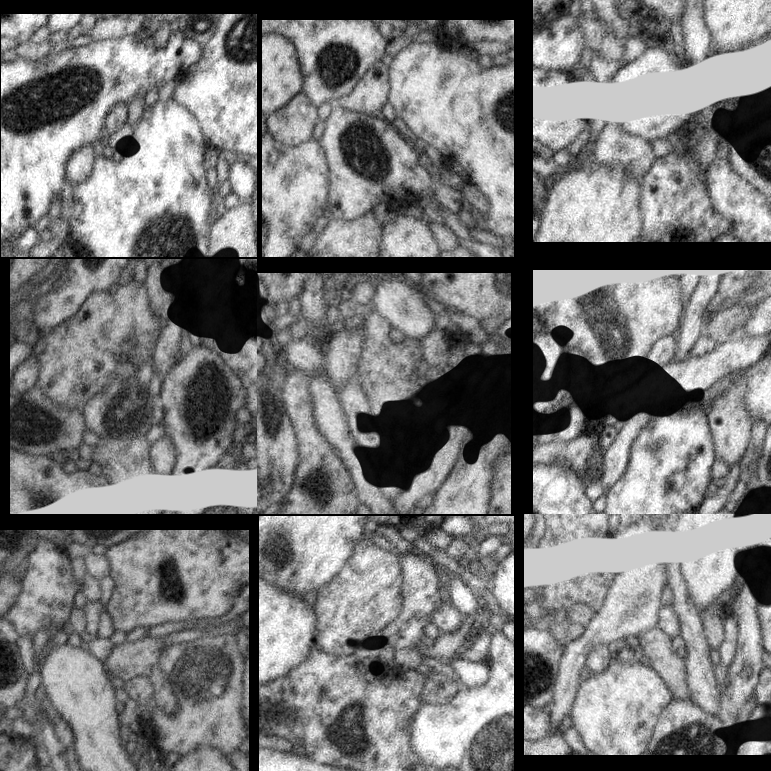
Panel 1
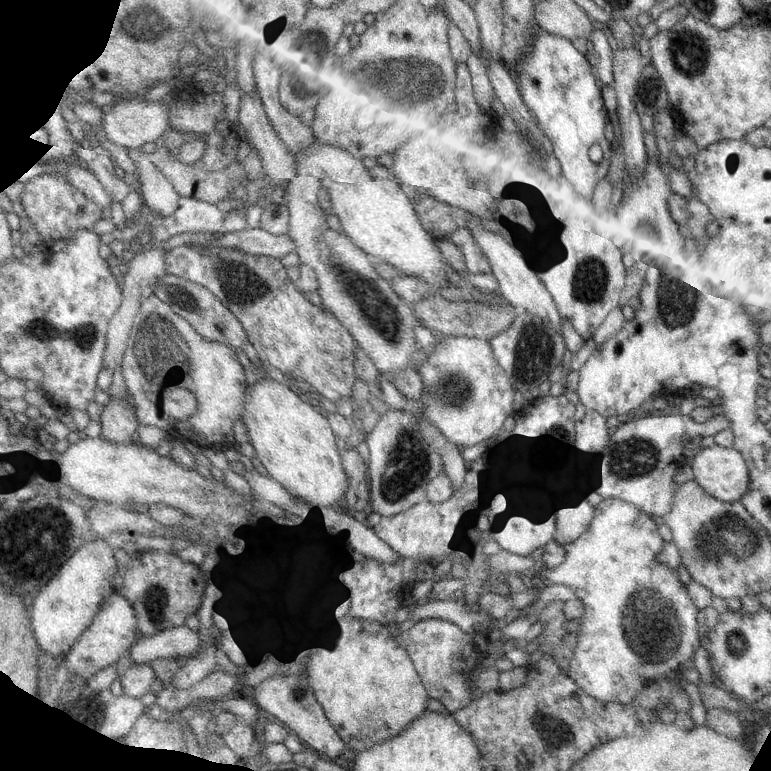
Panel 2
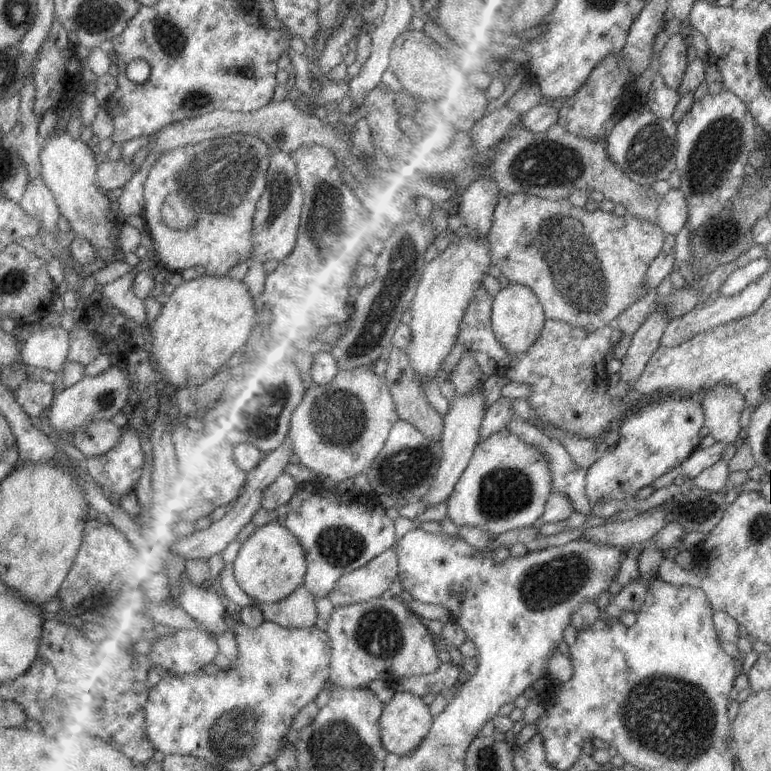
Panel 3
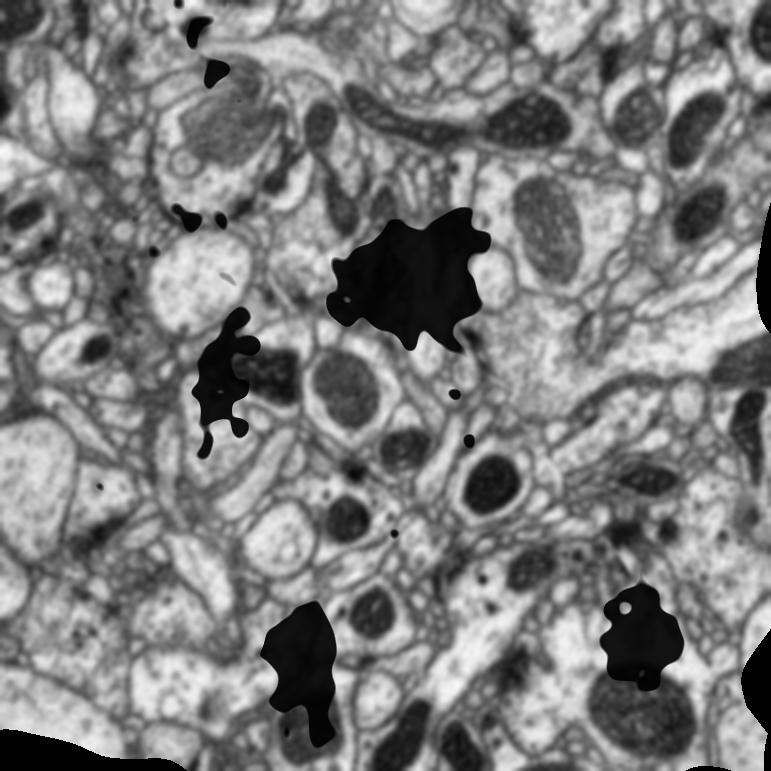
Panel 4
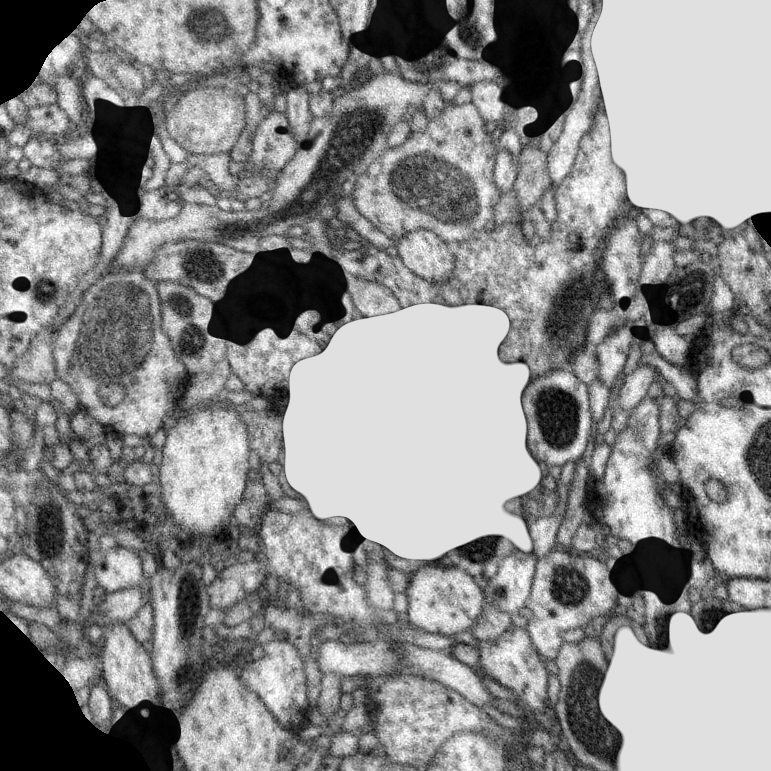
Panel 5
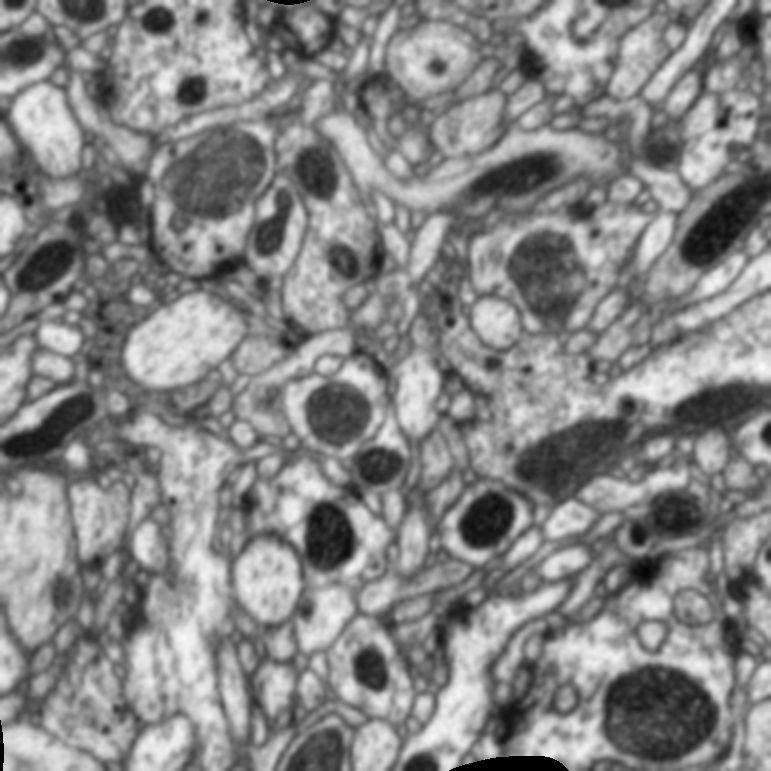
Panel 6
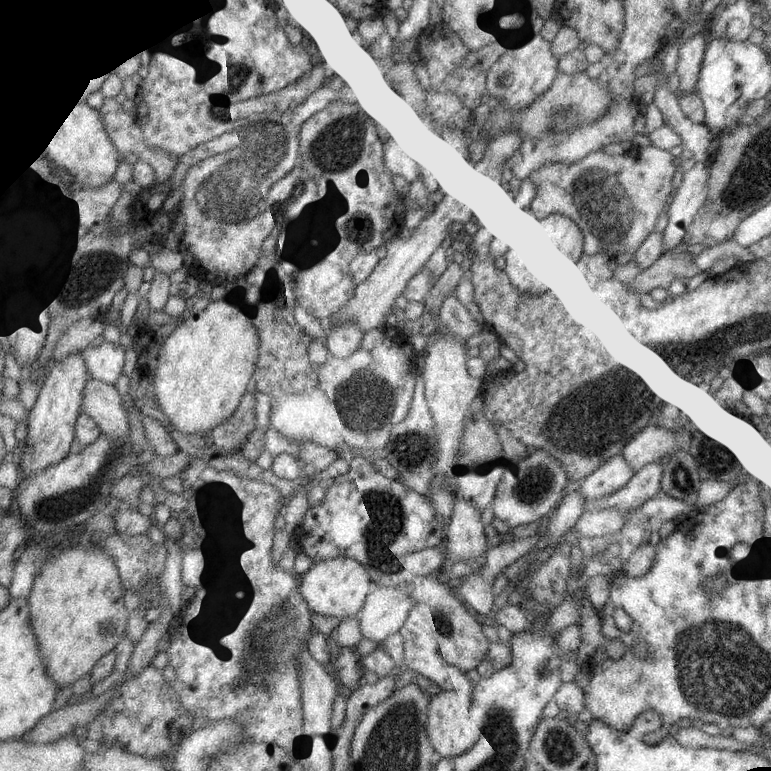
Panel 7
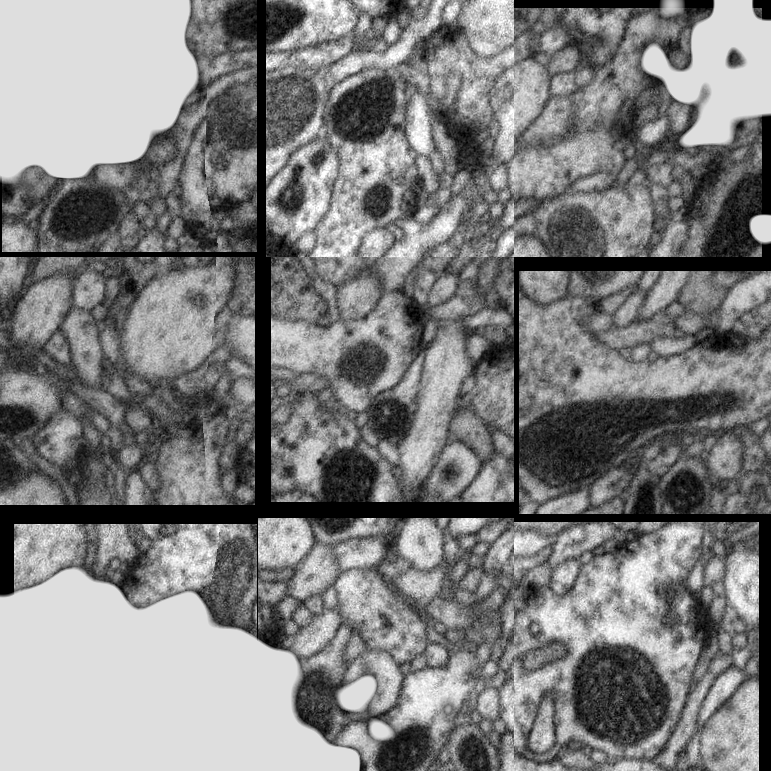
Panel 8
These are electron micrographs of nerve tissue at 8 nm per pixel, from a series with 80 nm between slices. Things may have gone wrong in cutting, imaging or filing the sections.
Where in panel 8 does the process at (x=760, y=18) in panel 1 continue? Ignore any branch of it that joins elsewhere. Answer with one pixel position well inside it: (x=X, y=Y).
(x=179, y=319)

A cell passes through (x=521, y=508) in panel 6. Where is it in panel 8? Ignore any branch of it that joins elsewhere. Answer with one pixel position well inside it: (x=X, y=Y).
(x=501, y=481)

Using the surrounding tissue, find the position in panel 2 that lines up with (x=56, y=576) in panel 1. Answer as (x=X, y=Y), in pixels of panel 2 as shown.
(x=2, y=421)

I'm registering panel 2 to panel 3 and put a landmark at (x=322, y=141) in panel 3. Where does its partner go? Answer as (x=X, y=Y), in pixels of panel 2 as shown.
(x=174, y=245)

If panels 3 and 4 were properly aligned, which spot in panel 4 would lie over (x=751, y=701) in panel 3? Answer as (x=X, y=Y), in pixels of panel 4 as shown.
(x=735, y=707)

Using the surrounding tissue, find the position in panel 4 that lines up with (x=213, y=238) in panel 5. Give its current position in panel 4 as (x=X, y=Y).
(x=345, y=98)

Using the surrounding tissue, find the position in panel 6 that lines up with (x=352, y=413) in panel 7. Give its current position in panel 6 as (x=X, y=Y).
(x=322, y=420)

